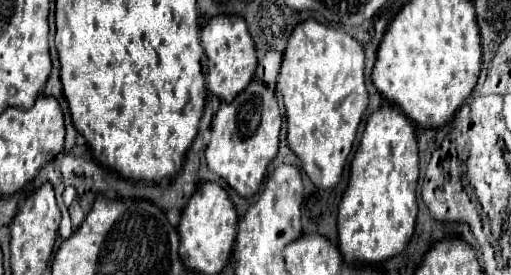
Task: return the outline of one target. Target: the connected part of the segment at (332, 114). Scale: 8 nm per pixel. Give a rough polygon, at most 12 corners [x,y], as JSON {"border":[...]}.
{"border":[[306,19],[278,89],[288,147],[338,185],[368,107],[362,45]]}

